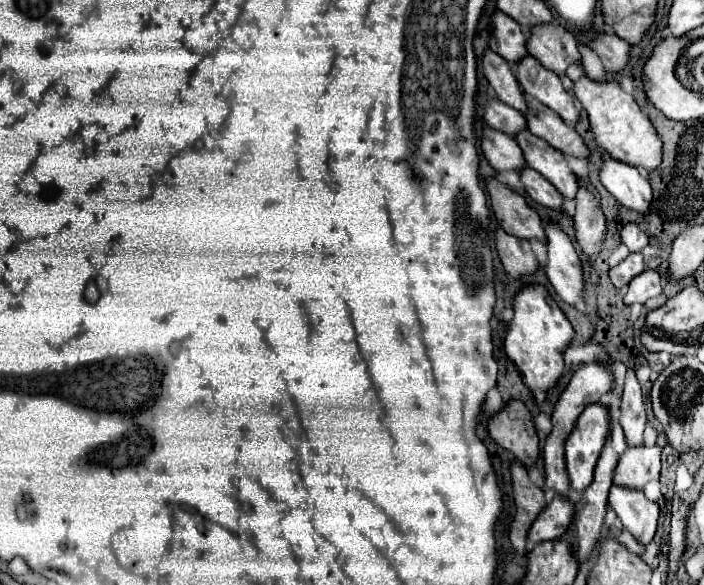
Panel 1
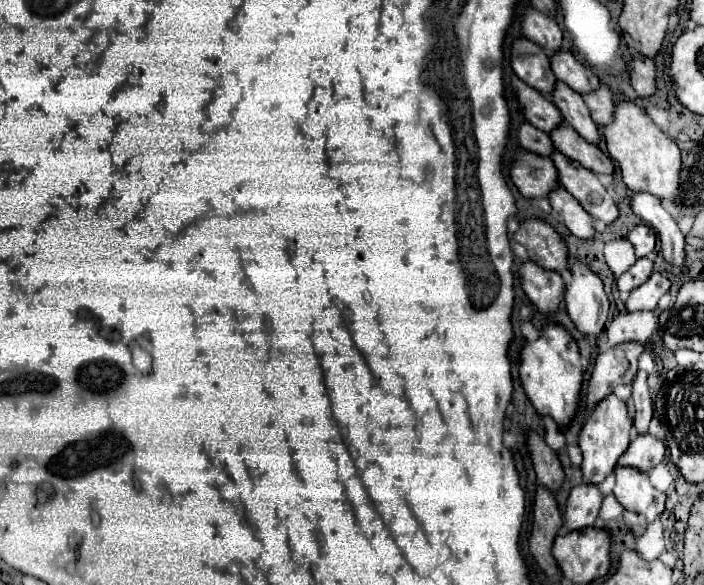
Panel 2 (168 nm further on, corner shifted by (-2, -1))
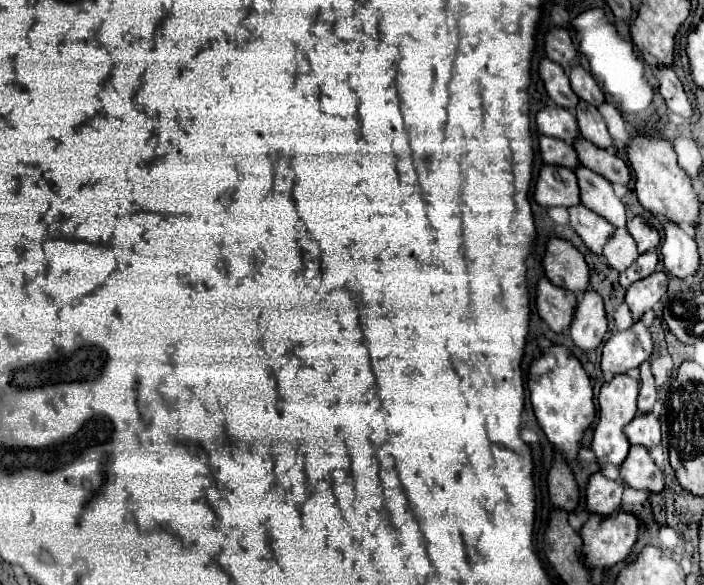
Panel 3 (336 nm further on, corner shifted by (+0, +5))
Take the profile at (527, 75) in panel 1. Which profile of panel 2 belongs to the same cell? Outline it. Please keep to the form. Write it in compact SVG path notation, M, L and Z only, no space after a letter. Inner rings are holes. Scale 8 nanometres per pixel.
M555 82L555 90L551 92L551 102L557 104L563 120L567 120L587 142L599 142L597 124L591 120L589 110L579 92L571 90L563 82Z

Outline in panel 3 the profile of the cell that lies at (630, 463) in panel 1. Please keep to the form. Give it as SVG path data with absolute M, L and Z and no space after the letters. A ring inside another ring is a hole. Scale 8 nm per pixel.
M647 412L639 414L631 420L631 424L625 428L625 434L631 444L641 444L645 448L653 448L661 442L661 432L659 432L659 420Z

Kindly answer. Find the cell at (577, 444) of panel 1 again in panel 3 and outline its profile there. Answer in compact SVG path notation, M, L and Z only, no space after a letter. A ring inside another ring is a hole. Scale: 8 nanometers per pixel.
M615 374L609 378L599 392L599 424L593 434L593 452L597 456L597 462L601 466L605 464L615 464L621 466L625 456L629 454L629 440L623 432L623 428L635 418L637 414L637 396L639 396L639 380L631 378L629 374Z

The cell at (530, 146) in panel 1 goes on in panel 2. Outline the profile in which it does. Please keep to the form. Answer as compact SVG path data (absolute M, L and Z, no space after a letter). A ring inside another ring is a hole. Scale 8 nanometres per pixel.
M551 152L549 158L553 160L559 172L559 184L573 198L577 198L577 202L583 206L585 212L601 218L605 224L611 224L617 218L617 206L595 174L591 174L579 162L569 160L561 152Z

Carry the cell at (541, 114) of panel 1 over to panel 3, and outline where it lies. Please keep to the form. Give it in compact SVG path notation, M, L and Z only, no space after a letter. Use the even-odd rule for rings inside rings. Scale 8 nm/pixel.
M581 138L575 146L577 154L579 154L579 160L585 168L605 176L609 182L619 182L619 184L629 184L631 180L631 172L629 172L629 166L623 158L619 158L617 154L613 152L607 152L607 150L601 150L597 148L595 144L587 142L585 138Z

